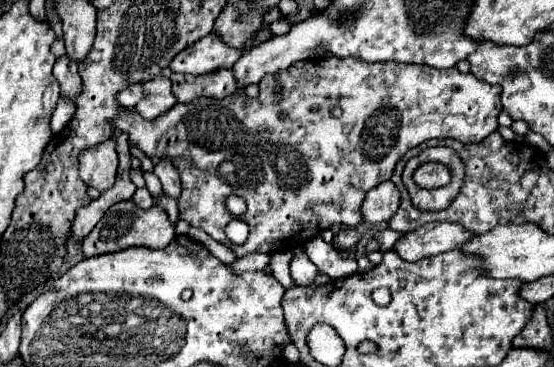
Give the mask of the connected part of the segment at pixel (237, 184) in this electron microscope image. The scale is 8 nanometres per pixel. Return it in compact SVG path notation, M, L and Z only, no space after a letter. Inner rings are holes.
M327 57L305 59L291 65L277 75L265 75L259 83L259 97L249 99L243 91L221 101L191 101L177 103L167 113L153 121L143 119L135 109L121 109L111 125L115 133L127 133L129 145L141 149L147 157L167 157L181 175L179 213L181 219L193 227L207 231L215 241L227 245L237 257L257 253L291 251L315 237L315 231L329 229L333 223L345 227L357 227L363 223L361 205L365 193L389 181L397 161L407 149L427 139L457 139L461 143L481 143L489 133L497 131L497 115L501 113L501 87L477 81L471 73L459 73L457 67L435 69L429 65L405 65L397 61L365 63L357 57ZM273 81L283 83L281 99L273 99ZM339 107L341 115L335 117L333 109ZM285 113L285 119L279 117ZM259 141L271 141L275 145L293 147L293 157L271 157L271 153L259 147ZM229 195L239 195L247 203L247 213L241 217L251 229L249 237L241 245L233 245L225 229L233 219L225 201Z

